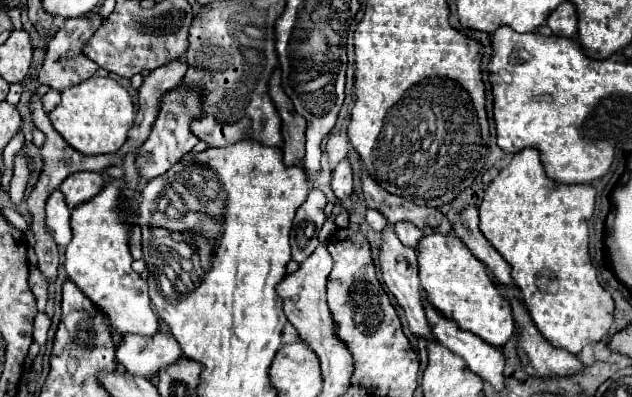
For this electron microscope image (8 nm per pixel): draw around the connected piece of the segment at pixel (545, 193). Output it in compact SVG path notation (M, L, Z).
M524 149L516 153L510 165L504 167L486 187L480 205L480 231L512 267L510 275L522 293L522 303L526 305L536 329L554 347L562 347L574 355L578 355L582 347L598 343L612 327L614 301L610 293L600 287L588 253L588 219L594 213L594 201L594 187L566 185L562 189L546 177L540 163L540 153L536 149Z

